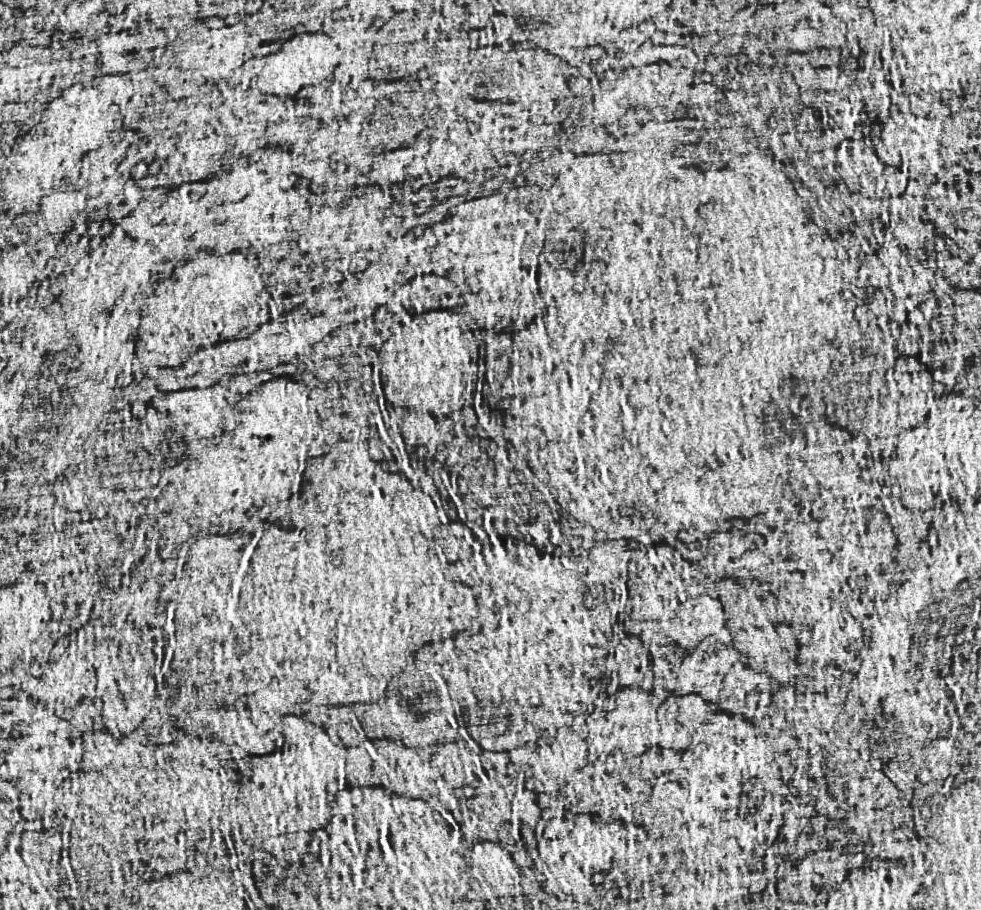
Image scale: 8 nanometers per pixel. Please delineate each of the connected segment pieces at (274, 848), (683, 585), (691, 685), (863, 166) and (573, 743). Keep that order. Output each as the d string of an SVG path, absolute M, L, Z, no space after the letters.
M302 831L302 833L292 833L292 835L266 835L262 845L284 868L292 861L298 861L304 857L310 841L312 841L312 835Z
M636 541L626 545L626 579L630 591L630 603L634 607L634 617L640 621L662 623L670 621L676 615L676 609L682 601L707 594L717 596L715 585L696 566L684 559L681 552L667 544L642 547Z
M722 625L720 629L716 629L716 633L712 633L710 637L706 637L692 653L686 655L686 659L680 665L678 671L678 691L680 695L698 695L708 703L718 703L725 699L724 691L722 691L722 679L728 675L728 671L738 663L738 655L734 649L734 639L728 633L728 629Z
M846 139L846 141L842 141L838 145L838 149L836 149L834 165L836 165L836 171L840 173L840 177L846 183L850 193L858 193L862 197L874 197L878 201L888 201L892 197L902 195L904 189L906 189L906 183L908 183L908 179L904 177L904 173L900 169L882 163L876 157L874 149L868 147L860 139Z
M572 729L562 731L556 739L552 739L550 743L540 745L532 757L528 759L528 775L526 775L526 787L536 791L536 793L552 793L558 791L566 785L566 781L570 779L572 773L584 769L584 765L588 765L588 743L578 737Z

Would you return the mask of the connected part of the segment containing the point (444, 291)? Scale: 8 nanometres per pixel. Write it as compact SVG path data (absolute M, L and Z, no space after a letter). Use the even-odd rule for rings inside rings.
M424 275L410 279L398 293L402 309L410 315L422 315L436 309L452 309L460 303L460 293L440 277Z

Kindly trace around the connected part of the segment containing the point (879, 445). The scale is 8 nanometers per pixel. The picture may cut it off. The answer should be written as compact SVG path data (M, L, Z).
M878 435L874 439L874 443L872 443L872 457L876 461L888 459L894 453L894 449L896 449L896 441L898 441L898 437L880 437Z

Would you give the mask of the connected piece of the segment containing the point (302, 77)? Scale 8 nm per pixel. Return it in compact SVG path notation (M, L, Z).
M302 33L288 39L276 53L260 59L260 65L256 67L256 81L252 85L256 85L258 93L288 99L294 97L304 85L318 85L326 81L338 67L338 63L340 63L340 51L326 35Z

